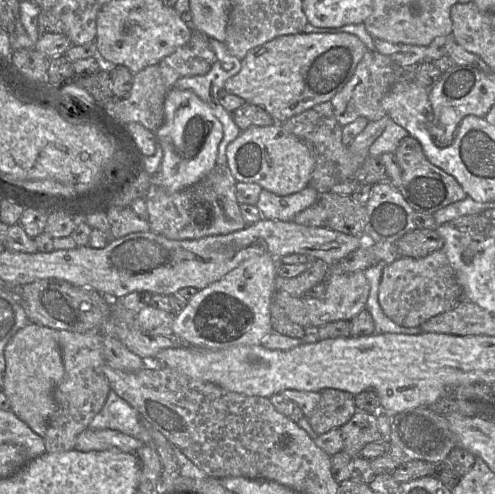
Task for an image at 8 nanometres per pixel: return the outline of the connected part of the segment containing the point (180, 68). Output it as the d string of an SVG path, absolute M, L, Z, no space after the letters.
M192 30L190 40L163 58L159 63L160 72L167 88L187 76L206 75L216 61L210 38L197 30Z

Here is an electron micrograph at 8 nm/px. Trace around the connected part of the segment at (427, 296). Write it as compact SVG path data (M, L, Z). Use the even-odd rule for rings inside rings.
M442 250L423 258L399 257L383 268L378 301L386 316L400 326L421 326L431 318L454 309L463 299L462 287Z

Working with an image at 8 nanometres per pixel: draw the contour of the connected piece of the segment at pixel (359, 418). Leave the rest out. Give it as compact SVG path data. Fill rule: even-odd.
M357 410L351 419L340 427L344 445L343 451L350 457L361 456L362 448L383 439L377 425L376 413Z

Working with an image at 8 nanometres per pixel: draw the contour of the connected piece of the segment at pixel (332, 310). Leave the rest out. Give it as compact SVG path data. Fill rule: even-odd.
M364 271L330 274L323 299L303 297L311 325L320 327L338 320L351 321L365 307L370 284Z

